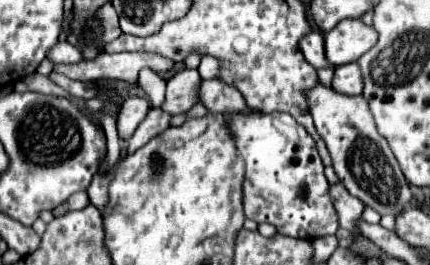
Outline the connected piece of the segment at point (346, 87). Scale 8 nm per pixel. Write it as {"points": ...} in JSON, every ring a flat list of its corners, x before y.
{"points":[[348,63,348,65,336,67,332,87,338,93,344,93,344,95,360,95,362,87,364,87,360,65,358,63]]}

